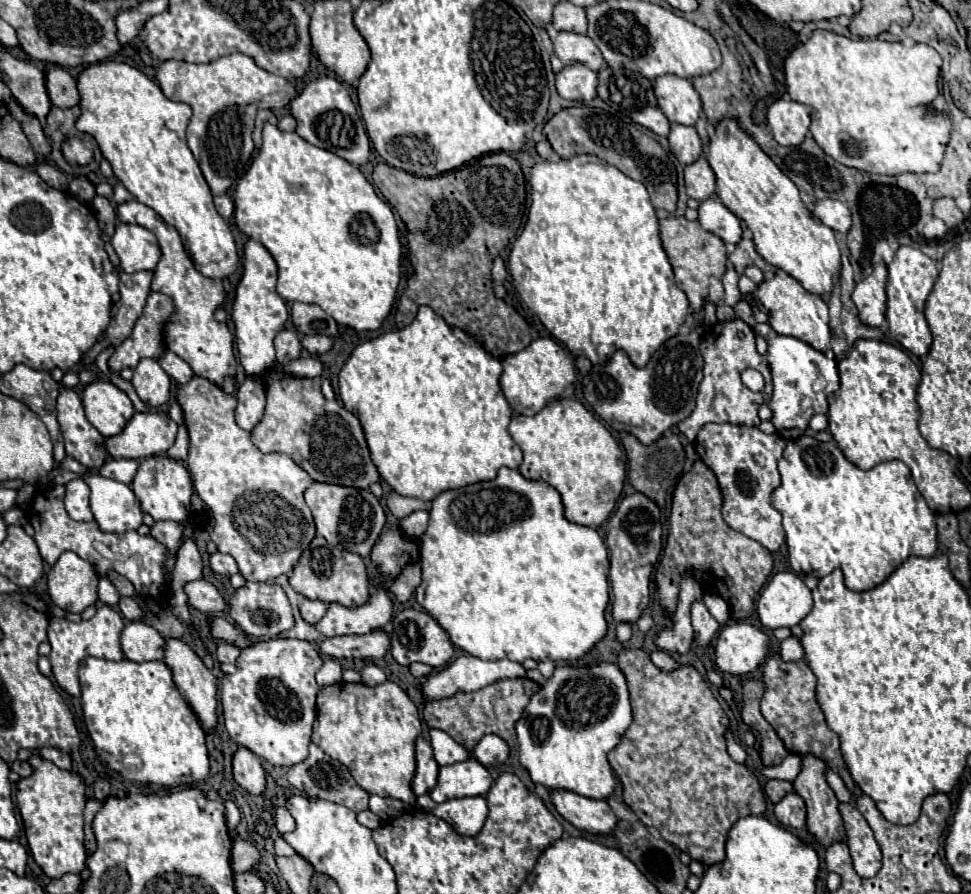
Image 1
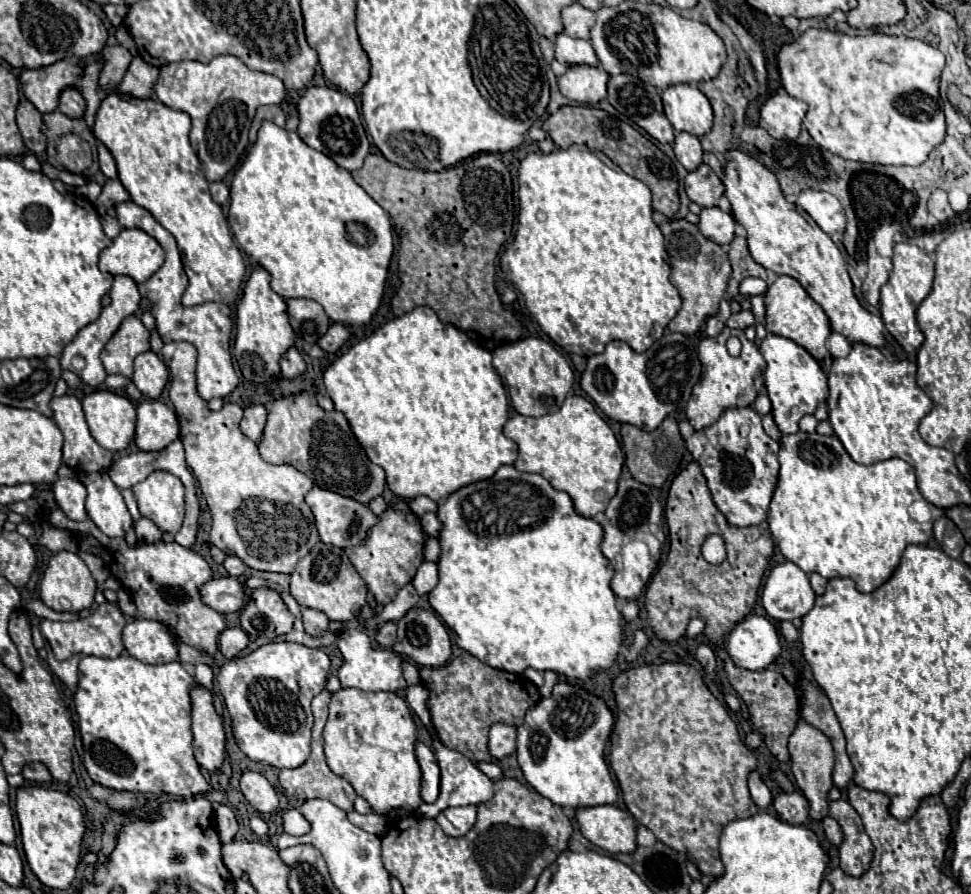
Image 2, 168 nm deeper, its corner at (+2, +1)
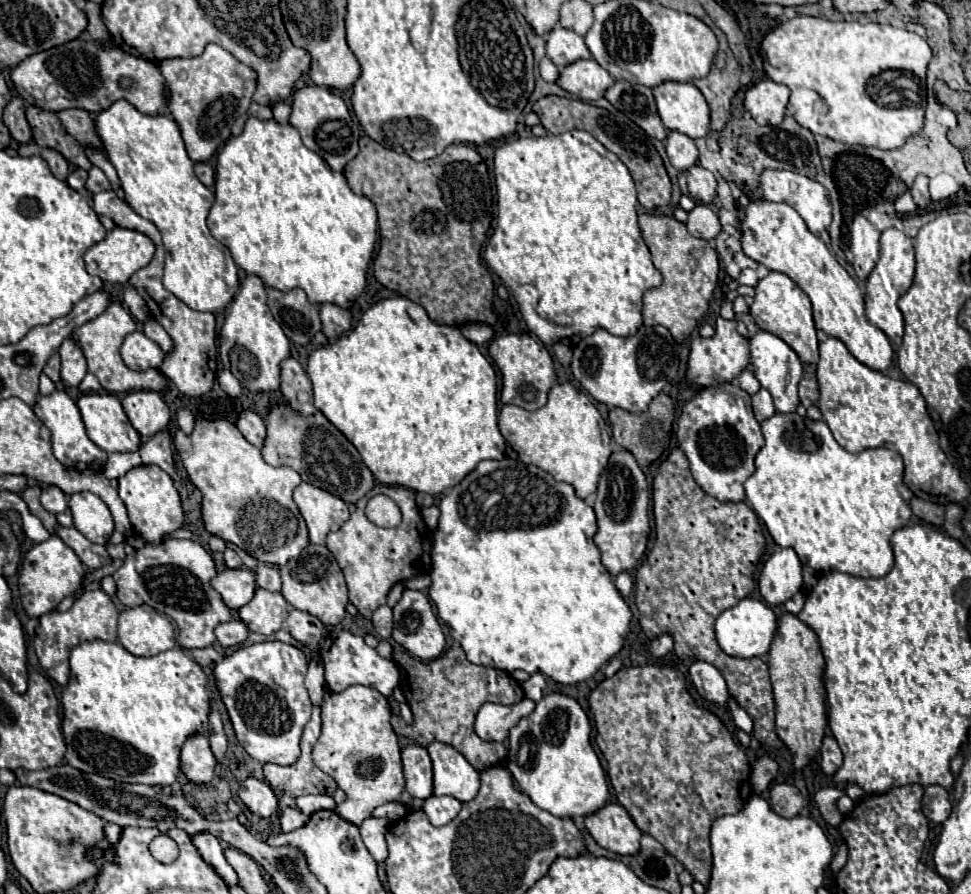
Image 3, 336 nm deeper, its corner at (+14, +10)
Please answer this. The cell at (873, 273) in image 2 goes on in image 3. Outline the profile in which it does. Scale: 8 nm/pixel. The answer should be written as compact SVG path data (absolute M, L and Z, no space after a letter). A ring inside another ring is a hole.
M858 214L852 222L850 238L852 238L850 250L854 254L854 264L852 264L854 272L860 280L866 280L878 262L880 232L862 214Z

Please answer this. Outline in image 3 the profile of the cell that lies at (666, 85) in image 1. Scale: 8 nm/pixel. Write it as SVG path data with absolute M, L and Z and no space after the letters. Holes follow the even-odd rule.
M662 82L654 88L656 108L666 128L702 138L710 126L710 110L702 92L690 82Z

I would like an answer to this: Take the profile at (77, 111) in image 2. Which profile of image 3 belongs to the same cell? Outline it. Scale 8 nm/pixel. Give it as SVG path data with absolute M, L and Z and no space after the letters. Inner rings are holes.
M66 108L58 112L60 122L64 124L64 128L84 146L96 146L102 148L102 142L94 130L94 120L92 114L80 108Z

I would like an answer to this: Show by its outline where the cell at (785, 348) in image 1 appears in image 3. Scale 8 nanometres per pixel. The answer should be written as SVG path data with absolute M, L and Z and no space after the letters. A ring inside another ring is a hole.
M758 330L752 338L750 338L750 364L752 364L752 372L758 378L758 382L762 384L762 388L766 388L772 398L774 398L774 406L776 412L782 414L790 414L796 412L800 400L798 400L798 382L804 378L804 368L802 362L798 358L798 354L778 336L766 332L766 330Z

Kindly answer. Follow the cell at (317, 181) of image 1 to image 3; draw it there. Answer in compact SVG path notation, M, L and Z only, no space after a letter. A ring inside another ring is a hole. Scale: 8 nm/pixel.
M250 116L246 120L244 132L240 136L232 136L224 148L222 154L218 154L218 164L216 164L216 202L210 208L208 214L208 228L212 232L212 236L222 242L230 252L234 262L248 274L256 274L264 280L264 284L276 288L276 290L292 290L292 288L302 288L308 296L308 300L312 304L336 304L340 308L350 308L352 302L362 294L364 286L366 286L366 272L372 260L372 252L374 252L374 244L376 244L376 234L378 234L378 218L376 218L376 208L374 204L366 198L366 196L358 196L354 194L348 184L344 174L334 172L316 152L312 152L310 148L306 148L300 140L300 134L294 126L290 124L278 124L276 120L258 120L254 116Z

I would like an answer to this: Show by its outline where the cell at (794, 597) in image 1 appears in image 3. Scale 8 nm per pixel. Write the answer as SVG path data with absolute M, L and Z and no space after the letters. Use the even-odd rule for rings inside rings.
M792 548L774 552L762 566L758 590L766 604L780 606L790 600L802 586L802 564Z

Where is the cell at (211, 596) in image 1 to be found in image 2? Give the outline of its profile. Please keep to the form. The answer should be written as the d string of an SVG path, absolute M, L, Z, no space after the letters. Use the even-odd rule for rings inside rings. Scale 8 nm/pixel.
M234 577L212 579L202 587L202 599L218 613L236 613L246 603L246 587Z

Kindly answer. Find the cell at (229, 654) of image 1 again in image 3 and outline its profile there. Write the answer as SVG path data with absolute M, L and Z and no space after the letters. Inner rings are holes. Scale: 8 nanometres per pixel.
M232 620L232 622L224 622L218 624L216 632L216 640L220 642L220 646L236 646L242 644L248 638L248 628L242 620Z

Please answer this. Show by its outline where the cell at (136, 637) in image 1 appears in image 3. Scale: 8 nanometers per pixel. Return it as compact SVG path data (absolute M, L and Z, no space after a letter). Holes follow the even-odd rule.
M138 606L120 612L118 642L134 656L156 656L176 646L176 634L164 614L150 606Z

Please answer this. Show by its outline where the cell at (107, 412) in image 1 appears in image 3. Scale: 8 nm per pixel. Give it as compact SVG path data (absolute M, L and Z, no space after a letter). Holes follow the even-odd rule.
M90 392L82 394L76 404L82 412L90 440L94 440L104 452L132 452L140 446L142 438L128 422L118 396Z

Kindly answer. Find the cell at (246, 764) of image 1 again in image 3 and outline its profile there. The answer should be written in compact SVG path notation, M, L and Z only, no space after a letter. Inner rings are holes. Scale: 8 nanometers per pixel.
M246 778L242 784L240 784L240 790L238 790L238 796L240 800L246 804L246 808L258 816L272 816L276 810L278 810L278 800L276 800L276 794L272 792L272 788L258 780L258 778Z

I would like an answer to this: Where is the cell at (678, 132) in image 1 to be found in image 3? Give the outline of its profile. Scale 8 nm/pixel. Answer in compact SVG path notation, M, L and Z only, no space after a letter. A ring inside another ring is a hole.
M676 130L668 132L666 154L668 154L672 166L678 170L686 170L686 168L694 166L698 160L698 150L694 146L694 140Z

